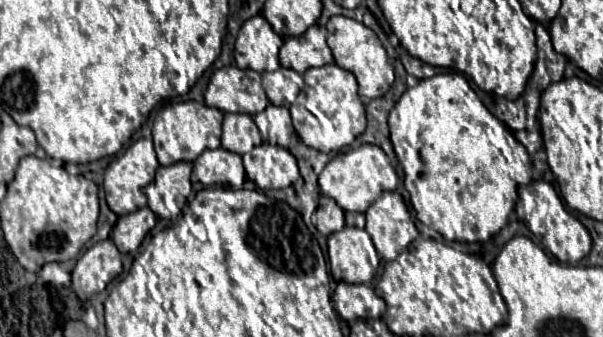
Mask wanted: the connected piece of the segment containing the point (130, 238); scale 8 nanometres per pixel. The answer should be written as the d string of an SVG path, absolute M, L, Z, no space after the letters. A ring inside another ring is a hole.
M142 207L130 215L120 215L112 231L112 241L116 243L120 253L132 253L140 247L144 235L154 225L156 225L156 215L148 207Z

